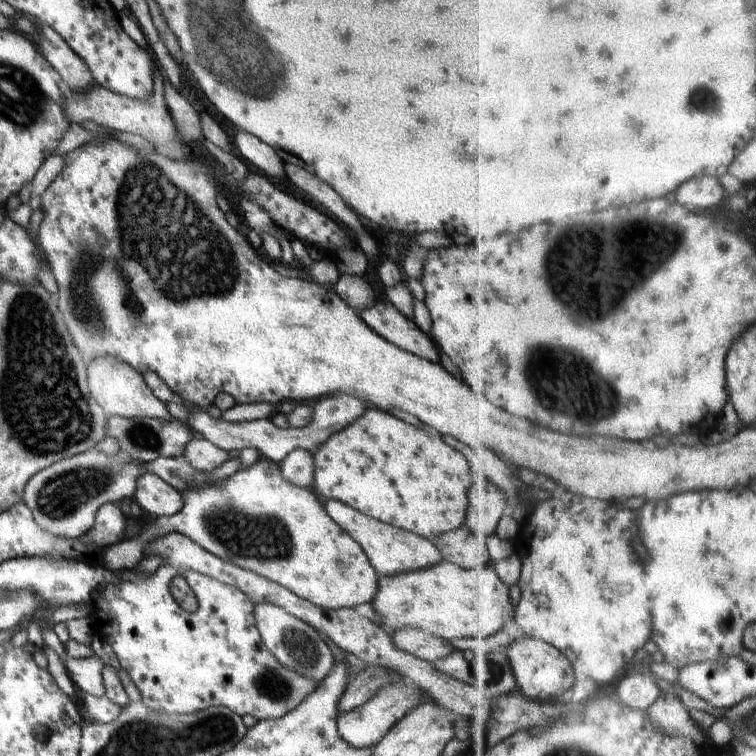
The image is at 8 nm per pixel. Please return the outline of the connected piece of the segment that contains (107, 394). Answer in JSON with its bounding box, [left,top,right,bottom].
[88,356,170,420]

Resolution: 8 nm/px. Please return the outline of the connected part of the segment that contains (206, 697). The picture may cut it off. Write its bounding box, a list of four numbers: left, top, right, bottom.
[91,565,320,721]

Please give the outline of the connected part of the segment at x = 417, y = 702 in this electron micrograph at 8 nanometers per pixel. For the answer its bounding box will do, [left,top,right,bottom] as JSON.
[337,682,425,749]

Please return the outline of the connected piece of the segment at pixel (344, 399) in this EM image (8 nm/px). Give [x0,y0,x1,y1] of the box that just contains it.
[180,394,366,464]

